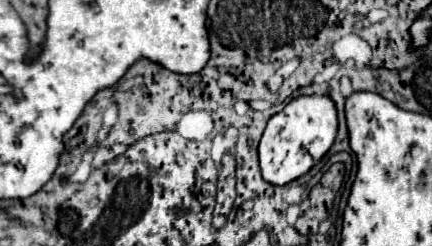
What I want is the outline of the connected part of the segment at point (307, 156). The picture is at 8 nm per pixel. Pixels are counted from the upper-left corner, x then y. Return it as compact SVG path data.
M299 96L297 100L291 100L283 108L283 112L275 114L267 122L267 128L263 132L259 144L263 178L269 184L283 186L307 174L331 148L335 136L337 136L337 114L335 104L329 96Z

